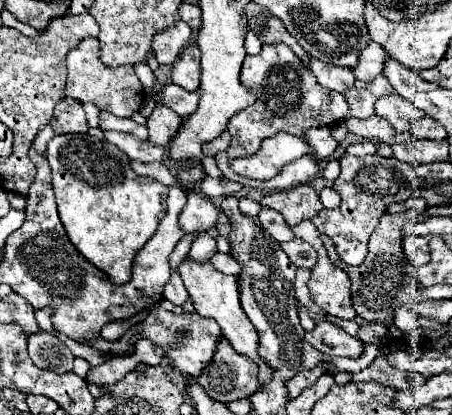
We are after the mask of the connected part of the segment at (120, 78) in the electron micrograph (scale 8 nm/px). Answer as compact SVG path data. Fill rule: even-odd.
M86 37L68 53L68 81L66 81L66 97L78 99L82 103L92 103L102 111L108 111L116 117L130 117L142 107L144 89L140 79L134 73L134 67L106 67L98 55L98 39Z

